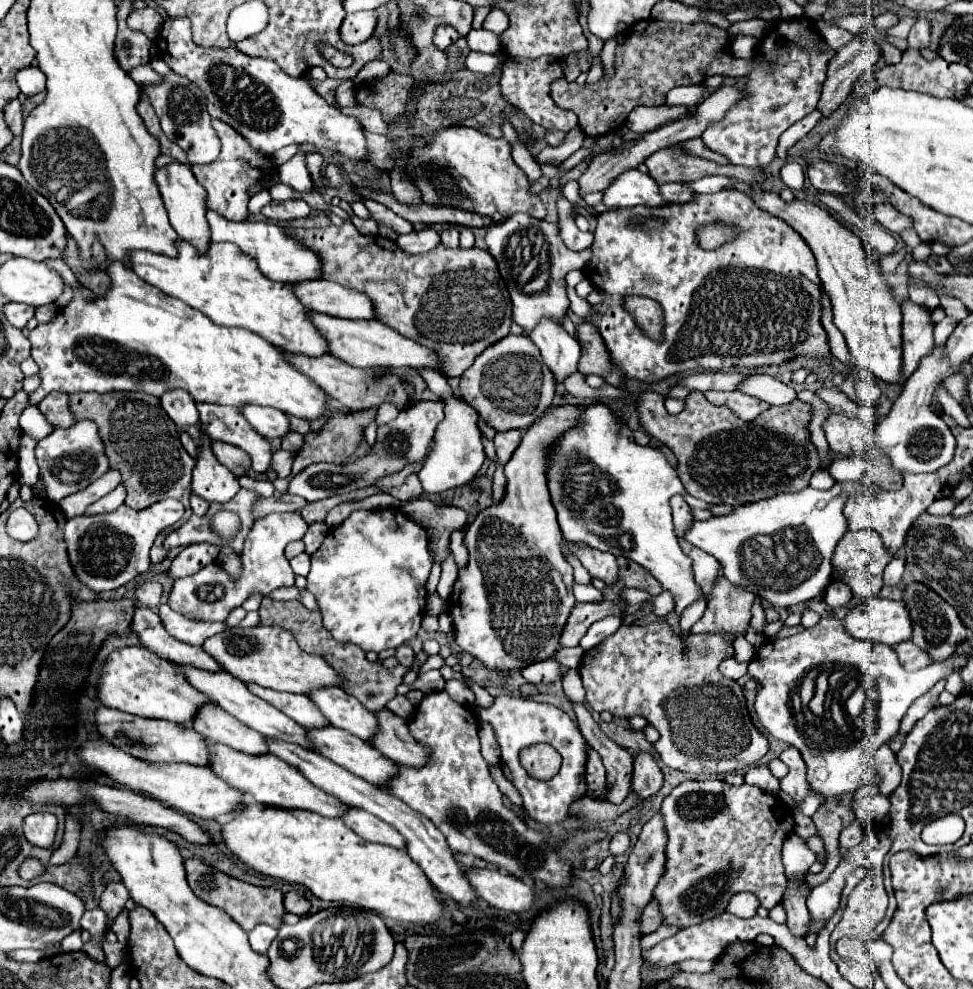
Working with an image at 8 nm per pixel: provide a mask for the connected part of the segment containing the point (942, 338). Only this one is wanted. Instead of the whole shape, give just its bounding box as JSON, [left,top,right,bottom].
[934,317,956,347]

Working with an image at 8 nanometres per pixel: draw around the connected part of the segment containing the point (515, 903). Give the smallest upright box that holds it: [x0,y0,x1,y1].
[464,867,534,913]

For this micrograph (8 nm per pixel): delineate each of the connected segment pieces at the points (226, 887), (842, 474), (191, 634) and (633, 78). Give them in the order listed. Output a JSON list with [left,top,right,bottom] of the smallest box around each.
[[184,859,286,931],[828,457,866,479],[158,605,226,645],[552,21,756,137]]

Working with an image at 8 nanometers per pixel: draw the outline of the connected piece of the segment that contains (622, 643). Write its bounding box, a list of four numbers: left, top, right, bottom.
[580,623,768,775]

